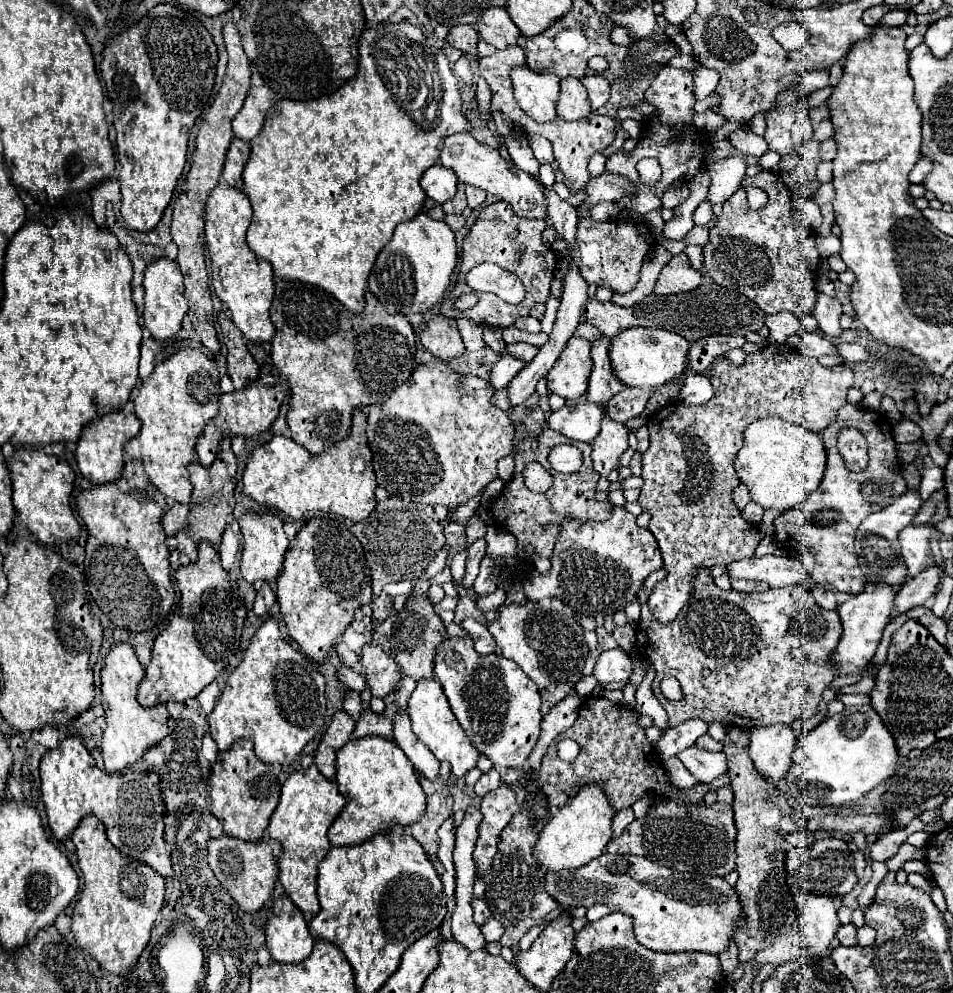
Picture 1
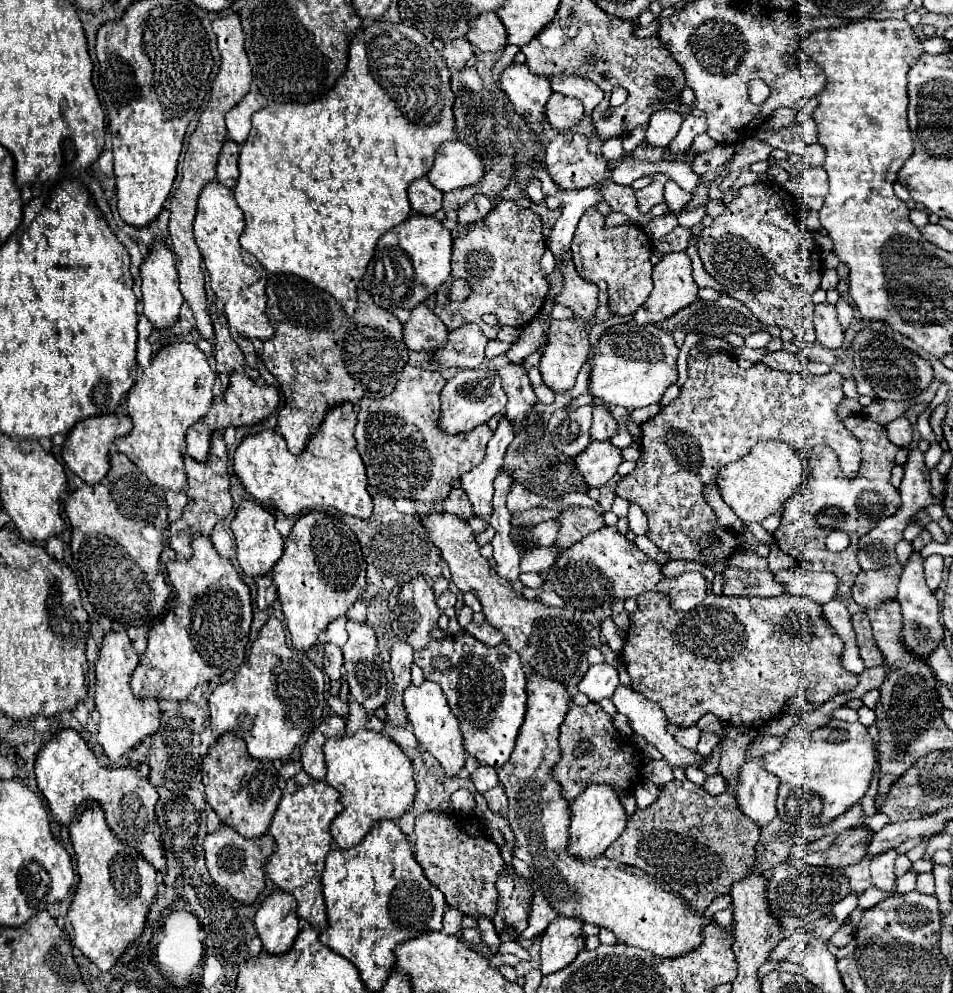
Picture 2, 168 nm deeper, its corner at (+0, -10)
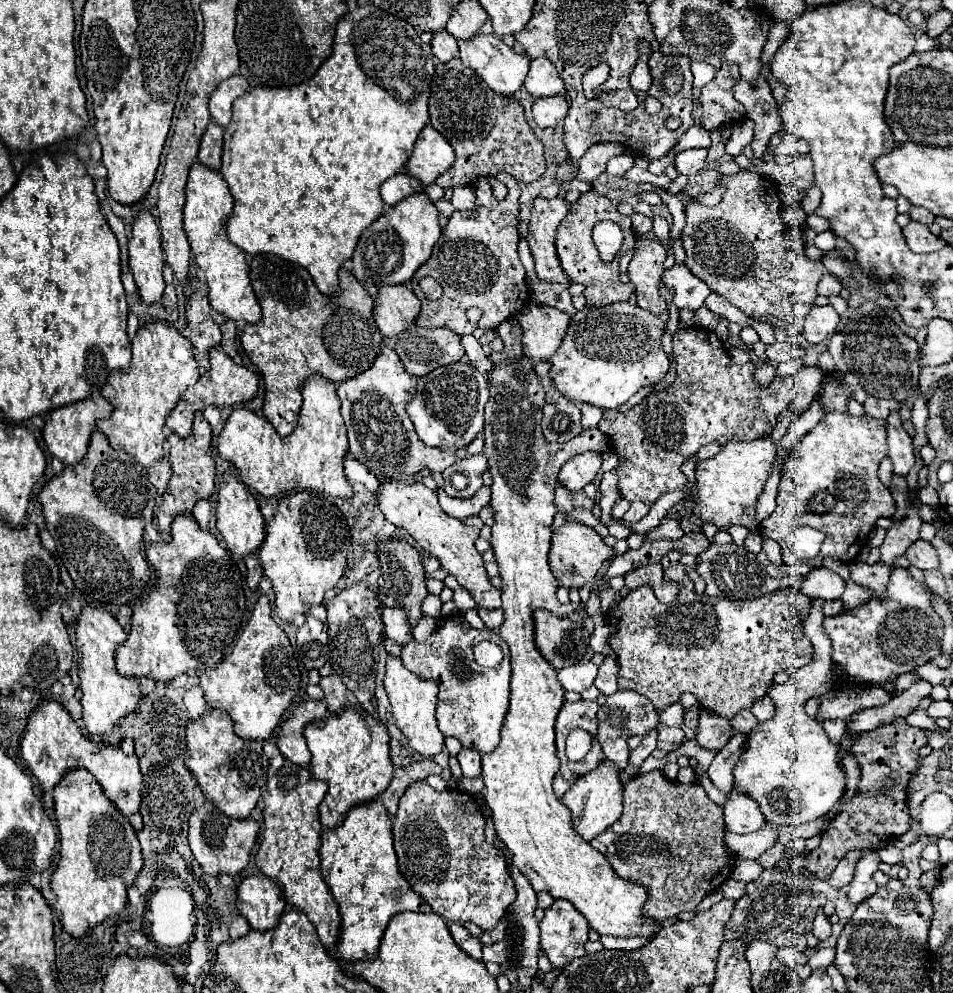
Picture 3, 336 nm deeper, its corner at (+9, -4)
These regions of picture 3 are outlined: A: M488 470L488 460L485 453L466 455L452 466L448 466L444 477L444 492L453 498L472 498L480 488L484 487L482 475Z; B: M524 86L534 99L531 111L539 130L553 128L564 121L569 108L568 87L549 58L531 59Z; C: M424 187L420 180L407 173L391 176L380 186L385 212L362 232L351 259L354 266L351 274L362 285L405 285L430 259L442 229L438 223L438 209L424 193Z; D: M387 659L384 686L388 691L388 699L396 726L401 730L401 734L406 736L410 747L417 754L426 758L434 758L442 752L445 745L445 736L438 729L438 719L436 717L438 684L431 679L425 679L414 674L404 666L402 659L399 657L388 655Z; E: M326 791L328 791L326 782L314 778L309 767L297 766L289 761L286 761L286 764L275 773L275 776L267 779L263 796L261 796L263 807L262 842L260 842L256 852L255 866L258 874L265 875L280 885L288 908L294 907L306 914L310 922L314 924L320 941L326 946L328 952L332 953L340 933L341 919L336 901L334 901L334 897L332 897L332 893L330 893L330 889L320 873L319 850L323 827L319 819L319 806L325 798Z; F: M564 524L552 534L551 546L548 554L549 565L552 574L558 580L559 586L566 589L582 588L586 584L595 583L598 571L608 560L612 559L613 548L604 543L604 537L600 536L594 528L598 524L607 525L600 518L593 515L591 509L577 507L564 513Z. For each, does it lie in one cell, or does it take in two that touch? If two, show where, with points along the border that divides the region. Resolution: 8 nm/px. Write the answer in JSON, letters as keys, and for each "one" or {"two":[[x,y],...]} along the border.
{"A":"one","B":{"two":[[566,98],[557,94],[534,99]]},"C":{"two":[[423,192],[412,194],[386,208]]},"D":"one","E":"one","F":{"two":[[566,521],[578,521],[593,528]]}}

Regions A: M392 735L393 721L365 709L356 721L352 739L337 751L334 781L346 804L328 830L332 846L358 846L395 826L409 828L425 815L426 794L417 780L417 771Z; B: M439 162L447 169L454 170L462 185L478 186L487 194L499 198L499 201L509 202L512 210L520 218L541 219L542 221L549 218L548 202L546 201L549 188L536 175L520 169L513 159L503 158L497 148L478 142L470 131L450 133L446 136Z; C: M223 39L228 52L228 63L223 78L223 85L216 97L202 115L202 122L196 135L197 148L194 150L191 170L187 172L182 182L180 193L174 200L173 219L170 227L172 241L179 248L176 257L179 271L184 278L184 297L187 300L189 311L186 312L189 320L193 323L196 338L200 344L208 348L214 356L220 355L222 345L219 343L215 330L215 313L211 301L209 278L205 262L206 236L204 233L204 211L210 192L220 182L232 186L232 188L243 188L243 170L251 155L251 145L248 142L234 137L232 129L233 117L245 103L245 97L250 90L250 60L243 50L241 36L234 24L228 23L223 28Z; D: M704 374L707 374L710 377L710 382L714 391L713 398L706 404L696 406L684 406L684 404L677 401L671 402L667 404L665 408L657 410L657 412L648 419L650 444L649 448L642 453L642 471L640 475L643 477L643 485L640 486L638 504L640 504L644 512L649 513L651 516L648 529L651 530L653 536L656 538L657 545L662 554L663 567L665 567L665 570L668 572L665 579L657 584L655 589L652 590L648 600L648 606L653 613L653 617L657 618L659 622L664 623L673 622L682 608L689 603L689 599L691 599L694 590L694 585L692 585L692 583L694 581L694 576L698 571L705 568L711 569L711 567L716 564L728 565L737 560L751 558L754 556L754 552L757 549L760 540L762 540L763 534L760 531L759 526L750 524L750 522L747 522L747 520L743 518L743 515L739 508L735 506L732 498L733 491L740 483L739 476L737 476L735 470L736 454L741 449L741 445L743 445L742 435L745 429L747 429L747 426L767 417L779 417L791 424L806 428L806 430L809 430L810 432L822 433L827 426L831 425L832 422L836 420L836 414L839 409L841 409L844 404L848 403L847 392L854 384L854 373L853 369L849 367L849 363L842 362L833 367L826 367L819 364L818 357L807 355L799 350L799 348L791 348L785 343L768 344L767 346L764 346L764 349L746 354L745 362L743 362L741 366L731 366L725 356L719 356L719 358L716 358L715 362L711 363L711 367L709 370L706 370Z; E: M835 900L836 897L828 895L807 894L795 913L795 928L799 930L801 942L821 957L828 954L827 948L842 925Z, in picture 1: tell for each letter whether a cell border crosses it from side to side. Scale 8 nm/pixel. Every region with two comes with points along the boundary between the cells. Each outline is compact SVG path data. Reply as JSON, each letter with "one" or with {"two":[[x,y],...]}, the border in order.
{"A":{"two":[[352,739],[358,739],[366,735],[379,735],[393,741]]},"B":"one","C":{"two":[[234,137],[226,149],[220,177],[221,181]]},"D":"one","E":"one"}

